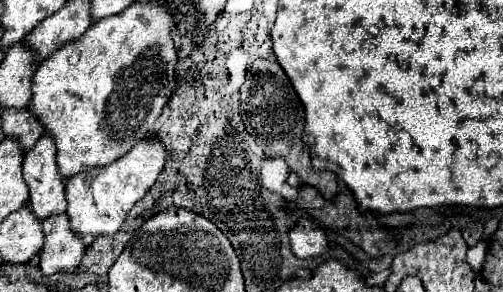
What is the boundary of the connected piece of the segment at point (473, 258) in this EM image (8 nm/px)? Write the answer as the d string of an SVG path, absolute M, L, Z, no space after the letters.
M479 241L475 246L471 247L467 251L467 261L470 267L478 274L484 263L484 259L487 253L487 245L484 241Z

